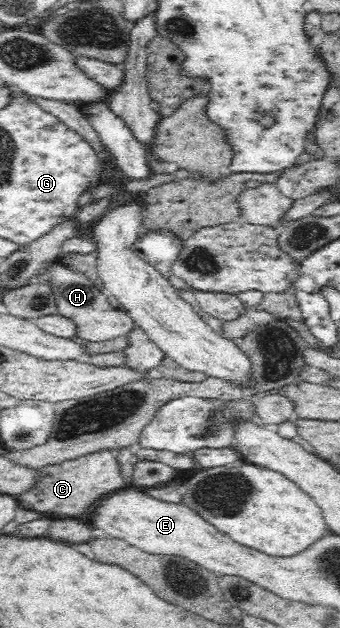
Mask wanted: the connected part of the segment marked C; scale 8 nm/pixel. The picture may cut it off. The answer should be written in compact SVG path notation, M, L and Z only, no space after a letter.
M99 449L74 459L57 461L40 470L41 477L36 485L16 498L25 510L42 514L57 513L63 517L83 518L88 513L89 507L99 497L109 491L131 486L131 483L123 476L119 462L111 449Z

